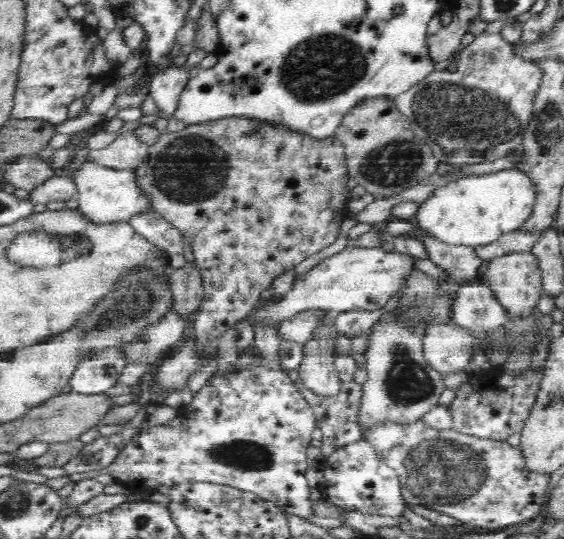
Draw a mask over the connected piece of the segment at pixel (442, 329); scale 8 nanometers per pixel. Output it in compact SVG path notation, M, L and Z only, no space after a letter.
M427 322L423 326L422 349L426 364L435 370L442 377L447 374L458 373L464 371L466 365L471 360L472 349L474 343L482 343L481 339L471 337L471 333L467 329L457 327L457 325L445 322Z

